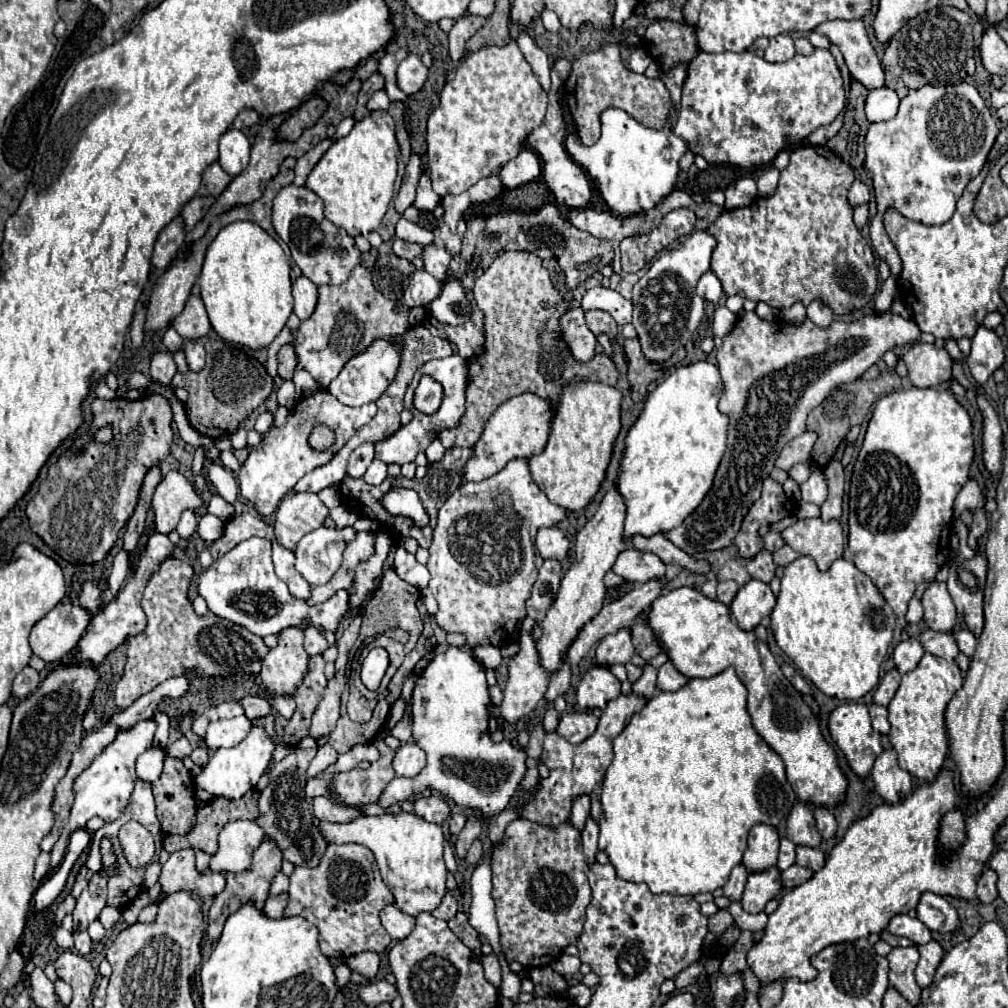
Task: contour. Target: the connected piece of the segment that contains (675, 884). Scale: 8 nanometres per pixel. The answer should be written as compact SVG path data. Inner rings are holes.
M727 668L725 672L713 676L713 678L691 678L683 688L675 692L657 692L647 706L637 712L627 728L613 740L615 758L611 766L605 772L603 784L601 784L601 818L599 818L599 850L607 852L609 862L615 866L615 872L621 880L627 882L645 882L653 894L669 892L669 894L689 894L695 896L699 892L713 892L715 888L721 888L733 866L741 862L741 856L747 848L747 834L749 830L759 824L771 824L779 826L779 822L791 812L791 806L795 802L795 794L791 786L785 780L785 766L783 760L773 752L763 738L757 734L757 730L751 724L751 718L747 714L747 688L741 684L733 668Z

